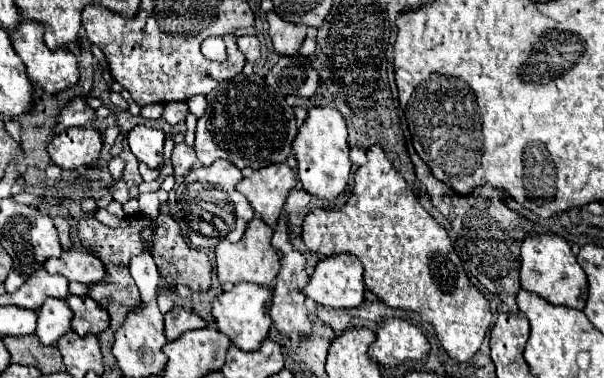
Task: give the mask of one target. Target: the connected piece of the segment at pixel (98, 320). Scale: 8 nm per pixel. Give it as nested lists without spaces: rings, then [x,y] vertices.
[[[67,296],[67,306],[73,310],[71,328],[85,336],[85,334],[99,334],[109,326],[109,314],[103,306],[99,306],[95,300],[81,298],[81,296]]]

